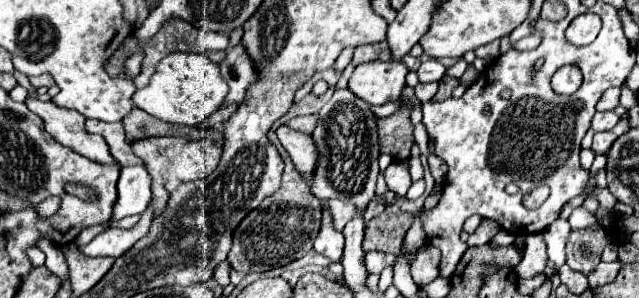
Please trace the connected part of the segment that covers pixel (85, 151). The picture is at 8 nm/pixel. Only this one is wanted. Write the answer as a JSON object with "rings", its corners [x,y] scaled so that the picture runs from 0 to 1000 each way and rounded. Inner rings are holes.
{"rings":[[[41,329],[41,356],[53,383],[66,389],[66,403],[72,416],[72,443],[78,456],[85,456],[85,470],[91,470],[94,483],[103,483],[106,497],[113,497],[116,510],[122,510],[141,537],[182,550],[178,530],[172,523],[169,483],[160,470],[160,456],[135,443],[131,396],[122,376],[91,362],[78,336],[63,342],[56,329]]]}

